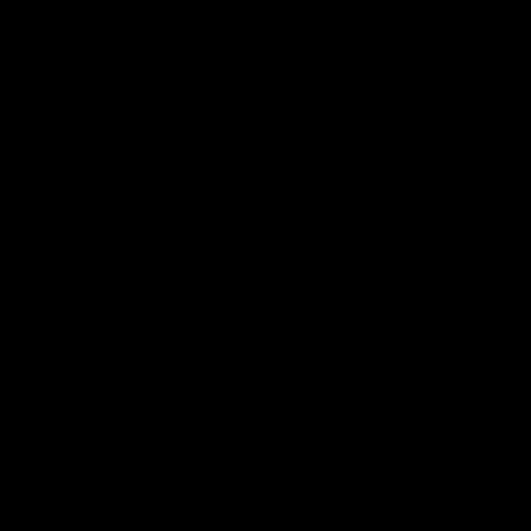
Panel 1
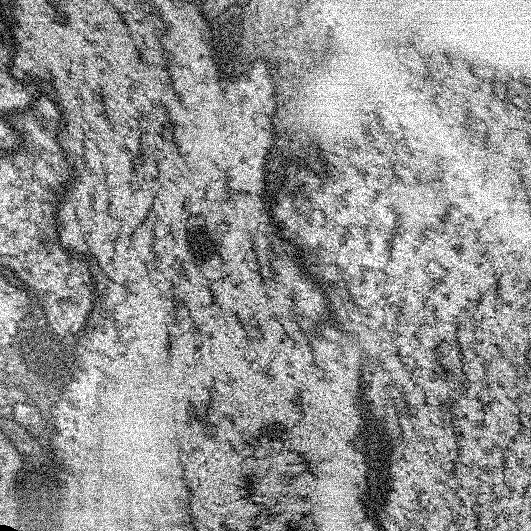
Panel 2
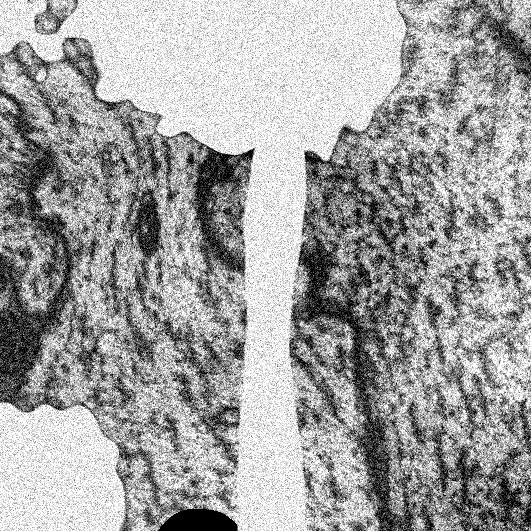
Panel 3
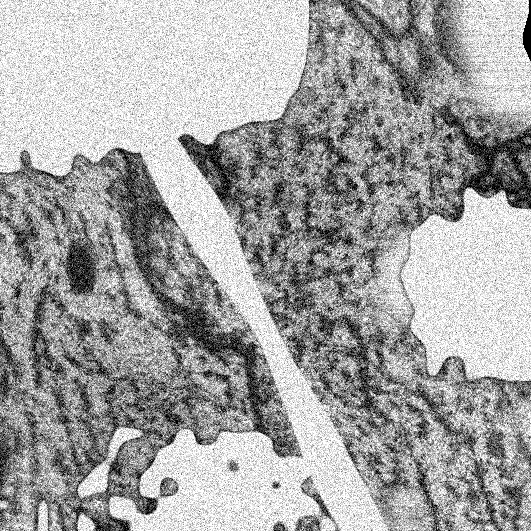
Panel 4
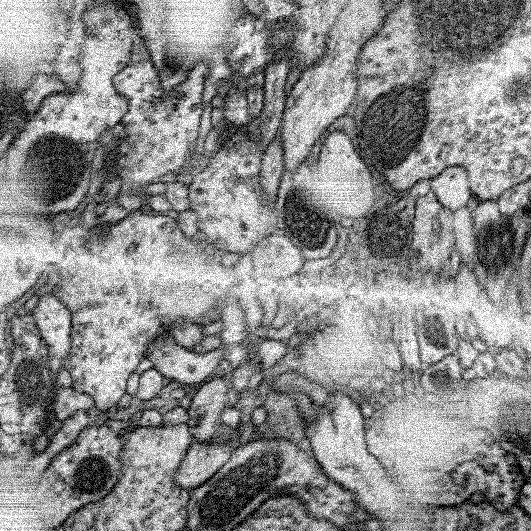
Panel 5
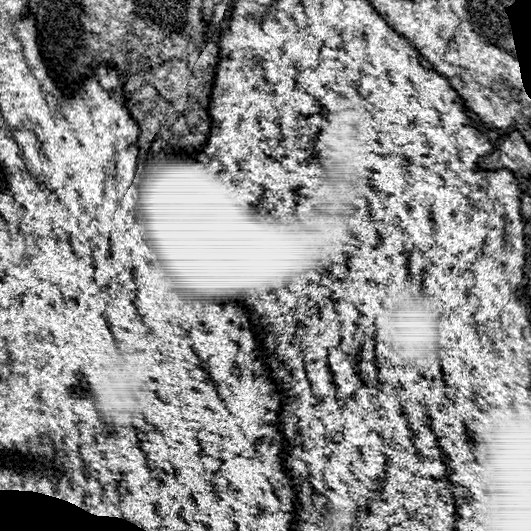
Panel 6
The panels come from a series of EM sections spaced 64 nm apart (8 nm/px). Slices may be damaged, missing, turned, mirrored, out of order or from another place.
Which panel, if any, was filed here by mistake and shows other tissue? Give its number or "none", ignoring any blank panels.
5

